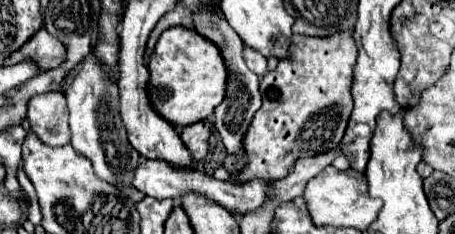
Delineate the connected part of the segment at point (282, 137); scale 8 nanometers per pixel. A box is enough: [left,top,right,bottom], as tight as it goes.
[235,30,355,180]

